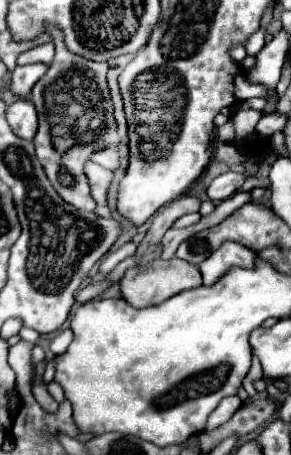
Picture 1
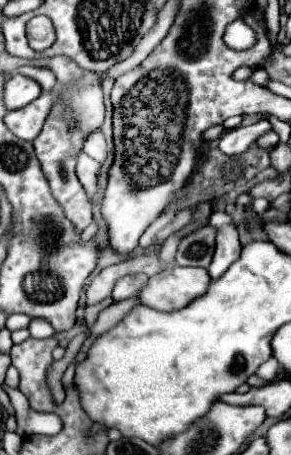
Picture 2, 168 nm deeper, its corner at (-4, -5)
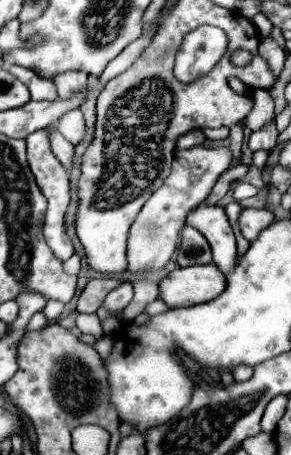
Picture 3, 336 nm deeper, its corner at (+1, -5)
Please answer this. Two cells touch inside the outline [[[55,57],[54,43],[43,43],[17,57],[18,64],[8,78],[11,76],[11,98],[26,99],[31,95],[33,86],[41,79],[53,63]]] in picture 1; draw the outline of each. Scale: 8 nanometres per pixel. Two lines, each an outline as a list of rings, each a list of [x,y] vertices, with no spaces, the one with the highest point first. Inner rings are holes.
[[[43,43],[37,47],[30,47],[30,50],[20,54],[16,63],[18,66],[33,65],[41,63],[41,65],[50,66],[55,57],[54,43]]]
[[[36,63],[33,65],[16,66],[10,72],[8,78],[11,76],[11,98],[26,99],[31,95],[33,86],[41,79],[48,70],[48,66]]]

